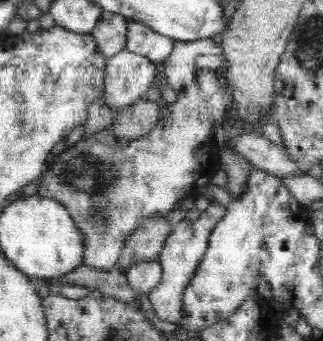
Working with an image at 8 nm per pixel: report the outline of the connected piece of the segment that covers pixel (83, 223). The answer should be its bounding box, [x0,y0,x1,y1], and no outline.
[38,38,232,270]

